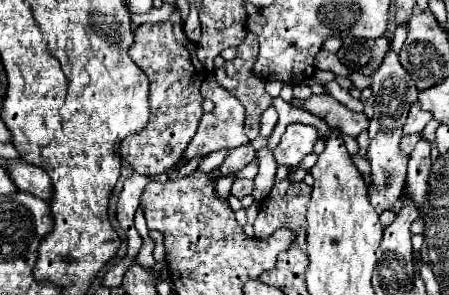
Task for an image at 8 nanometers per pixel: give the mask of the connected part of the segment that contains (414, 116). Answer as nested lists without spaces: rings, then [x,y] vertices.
[[[415,101],[415,103],[411,105],[411,109],[409,109],[409,115],[407,115],[407,121],[405,121],[403,133],[405,133],[405,135],[409,135],[409,133],[419,133],[419,131],[425,129],[425,125],[427,125],[431,119],[433,119],[431,113],[421,111],[419,103]]]

